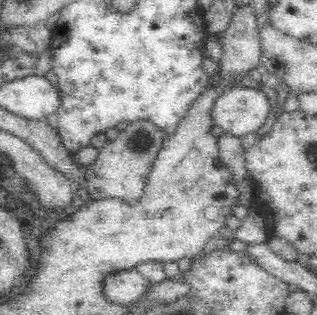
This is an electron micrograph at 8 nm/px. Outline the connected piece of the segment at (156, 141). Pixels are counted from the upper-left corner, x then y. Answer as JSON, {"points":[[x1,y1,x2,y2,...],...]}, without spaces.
{"points":[[138,120,129,123,123,132,111,142,100,148,96,160,87,166,86,186,83,195,96,200,106,197,122,197,134,204,144,195,146,183,153,170,153,164,162,149,166,133,150,120]]}

